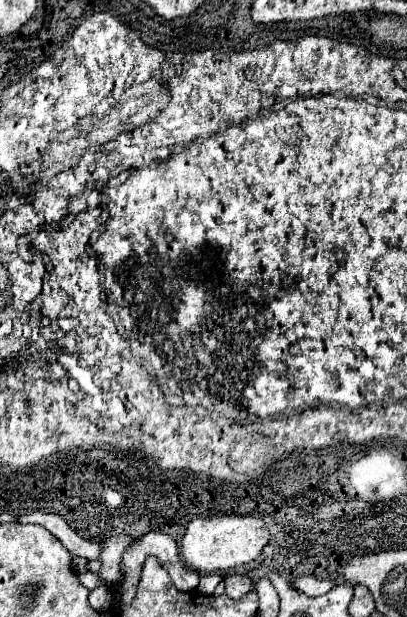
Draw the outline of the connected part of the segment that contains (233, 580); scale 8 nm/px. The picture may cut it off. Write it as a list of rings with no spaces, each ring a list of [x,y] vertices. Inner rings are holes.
[[[246,574],[226,576],[224,582],[226,582],[226,594],[228,594],[232,600],[240,600],[244,594],[248,594],[248,592],[254,588],[252,578],[246,576]]]

